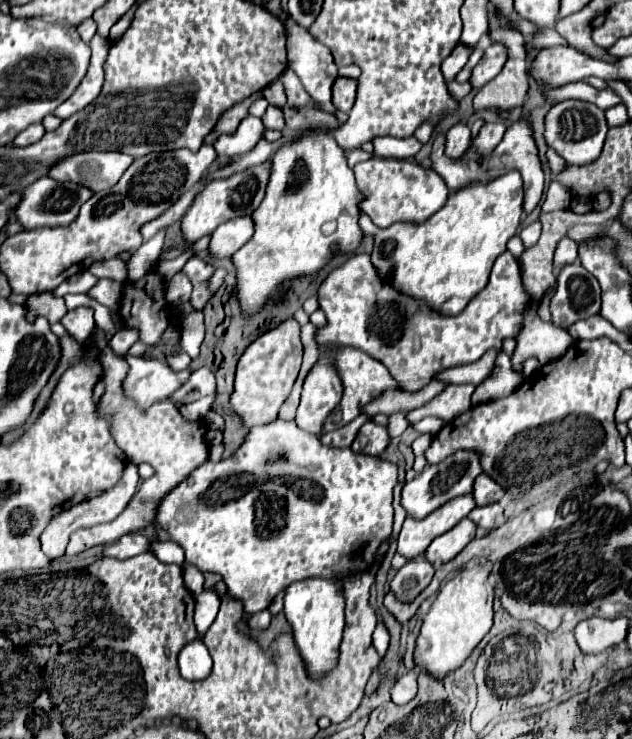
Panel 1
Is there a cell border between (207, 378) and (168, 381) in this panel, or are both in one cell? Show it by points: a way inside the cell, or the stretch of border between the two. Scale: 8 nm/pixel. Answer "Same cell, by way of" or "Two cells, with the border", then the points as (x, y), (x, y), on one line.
Two cells, with the border (171, 398), (172, 395), (181, 386), (183, 386), (183, 384), (186, 384), (188, 382), (188, 379), (191, 377), (193, 370)

